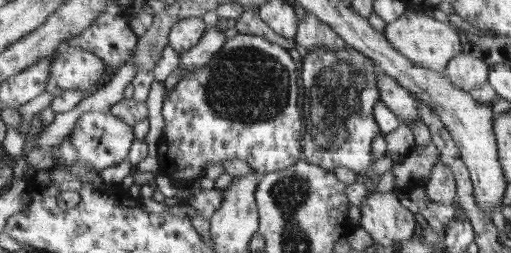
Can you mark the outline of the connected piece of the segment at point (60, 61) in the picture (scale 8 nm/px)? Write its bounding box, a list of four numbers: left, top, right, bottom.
[47,44,106,98]

